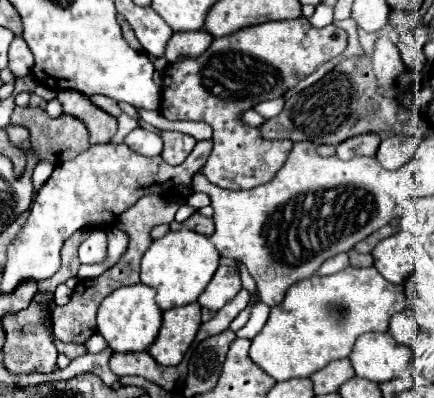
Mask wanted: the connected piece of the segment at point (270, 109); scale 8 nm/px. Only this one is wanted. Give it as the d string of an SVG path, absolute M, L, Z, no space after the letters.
M274 98L274 100L268 100L268 102L262 102L256 106L256 112L260 112L264 118L272 118L272 116L278 116L284 108L284 98Z

